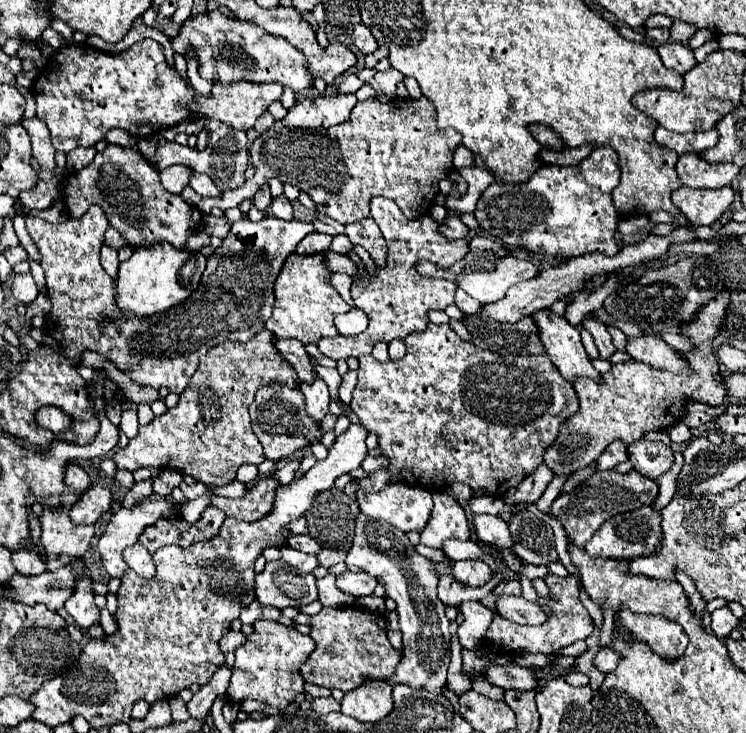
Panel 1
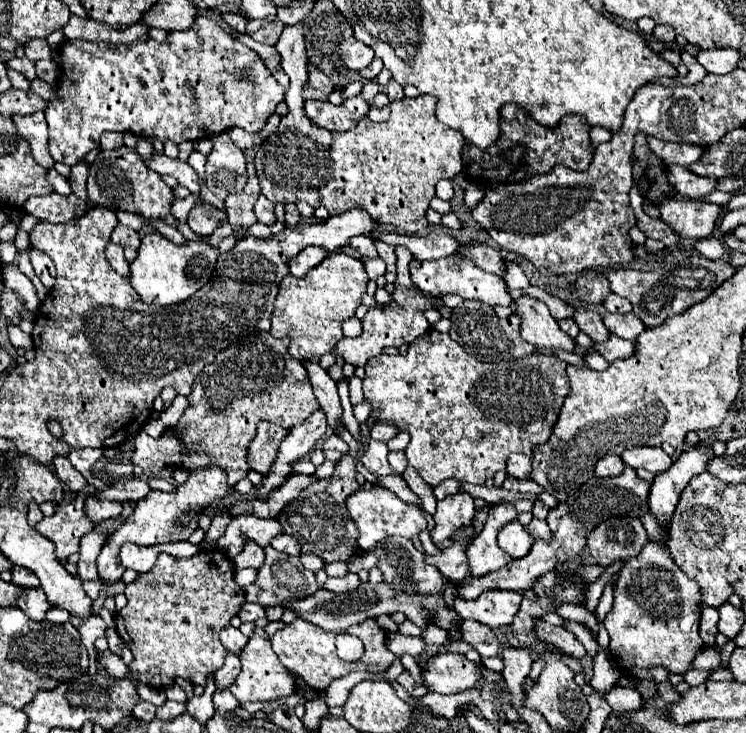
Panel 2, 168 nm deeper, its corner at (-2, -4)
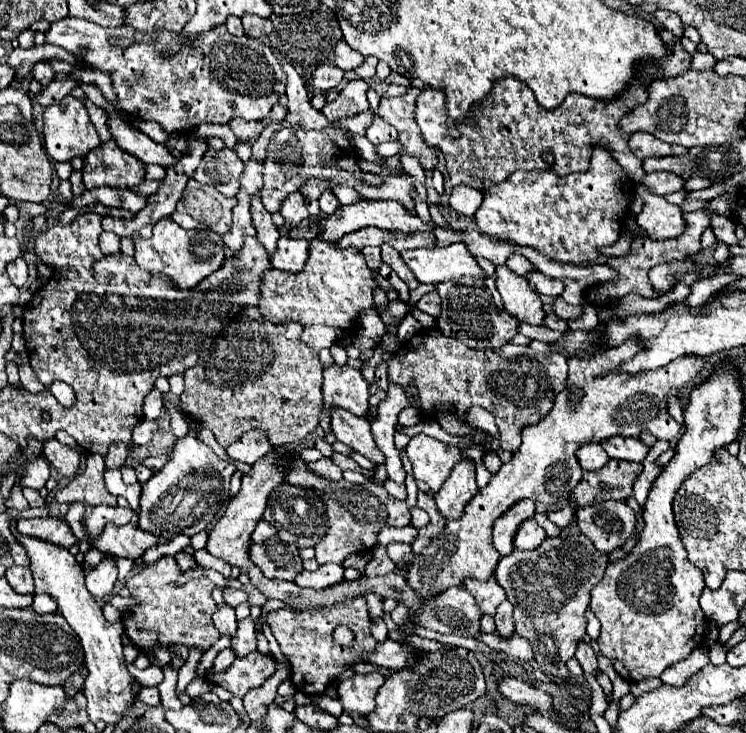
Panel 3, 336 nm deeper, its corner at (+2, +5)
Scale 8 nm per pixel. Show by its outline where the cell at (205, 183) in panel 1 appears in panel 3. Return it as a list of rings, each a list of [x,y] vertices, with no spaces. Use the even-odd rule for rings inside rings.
[[[110,114],[108,126],[110,126],[112,138],[116,140],[116,144],[122,150],[126,150],[128,154],[140,158],[142,162],[146,162],[146,164],[160,164],[164,168],[170,168],[170,166],[176,164],[176,158],[172,156],[172,152],[164,144],[156,144],[144,132],[134,128],[130,122]]]

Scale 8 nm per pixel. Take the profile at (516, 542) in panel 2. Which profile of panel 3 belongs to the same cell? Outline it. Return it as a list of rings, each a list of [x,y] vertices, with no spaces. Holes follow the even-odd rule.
[[[524,520],[520,524],[520,528],[516,530],[516,536],[514,536],[514,548],[518,550],[532,550],[532,548],[538,548],[546,538],[546,532],[536,524],[536,520]]]

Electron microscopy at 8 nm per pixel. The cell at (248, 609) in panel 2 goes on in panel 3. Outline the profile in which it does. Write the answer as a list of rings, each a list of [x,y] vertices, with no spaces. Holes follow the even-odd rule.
[[[224,588],[224,600],[226,600],[226,604],[228,604],[228,606],[236,608],[236,606],[240,606],[240,604],[248,602],[248,596],[246,596],[246,592],[244,592],[244,590]]]

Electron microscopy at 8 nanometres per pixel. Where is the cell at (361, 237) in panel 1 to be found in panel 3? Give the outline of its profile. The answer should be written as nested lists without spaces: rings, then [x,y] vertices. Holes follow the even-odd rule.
[[[382,244],[380,250],[382,250],[382,262],[388,264],[412,290],[418,288],[418,280],[412,276],[410,268],[408,268],[408,266],[404,264],[404,260],[400,258],[400,252],[398,252],[396,248],[390,248],[390,244]]]

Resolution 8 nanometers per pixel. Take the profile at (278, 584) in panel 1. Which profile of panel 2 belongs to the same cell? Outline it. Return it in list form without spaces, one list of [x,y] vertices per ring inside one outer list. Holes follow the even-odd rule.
[[[272,547],[264,549],[266,553],[266,561],[264,565],[258,569],[258,577],[254,583],[250,583],[248,587],[244,587],[244,597],[246,601],[252,603],[260,603],[262,607],[274,607],[274,605],[282,605],[282,601],[296,601],[296,599],[304,599],[310,597],[318,591],[318,583],[312,571],[304,569],[300,563],[300,555],[288,555],[288,553],[280,553]]]

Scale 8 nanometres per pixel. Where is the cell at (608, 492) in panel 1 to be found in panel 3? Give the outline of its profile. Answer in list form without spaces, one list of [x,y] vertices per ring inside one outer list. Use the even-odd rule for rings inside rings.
[[[610,460],[604,468],[600,470],[592,470],[592,472],[584,472],[580,484],[572,490],[570,500],[576,504],[576,510],[592,506],[592,504],[600,504],[604,500],[620,500],[626,502],[632,496],[632,484],[634,478],[642,472],[642,464],[638,462],[626,462],[626,460]]]

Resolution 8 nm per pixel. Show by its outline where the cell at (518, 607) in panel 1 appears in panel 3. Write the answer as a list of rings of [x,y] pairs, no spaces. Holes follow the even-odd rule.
[[[580,640],[578,648],[576,648],[576,658],[578,658],[578,662],[580,662],[580,666],[582,666],[582,670],[584,670],[584,672],[594,674],[594,672],[598,670],[596,654],[594,654],[592,646],[590,646],[590,644],[586,644],[584,640]]]

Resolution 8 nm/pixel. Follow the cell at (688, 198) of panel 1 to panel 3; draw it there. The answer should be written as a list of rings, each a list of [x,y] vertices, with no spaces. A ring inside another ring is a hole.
[[[638,186],[636,194],[644,198],[644,210],[636,216],[636,222],[648,232],[648,238],[666,240],[684,232],[686,220],[682,206],[670,204],[664,196],[650,192],[646,186]]]

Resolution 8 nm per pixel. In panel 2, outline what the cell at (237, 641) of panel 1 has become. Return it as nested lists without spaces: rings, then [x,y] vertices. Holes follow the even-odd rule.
[[[226,627],[220,631],[220,643],[230,651],[230,653],[240,653],[244,645],[248,643],[248,637],[240,633],[240,629]]]

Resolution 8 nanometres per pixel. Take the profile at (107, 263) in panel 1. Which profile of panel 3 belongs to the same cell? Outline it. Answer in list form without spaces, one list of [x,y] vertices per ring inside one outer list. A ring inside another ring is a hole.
[[[102,232],[100,234],[100,250],[104,254],[118,254],[120,252],[120,236],[112,232]]]

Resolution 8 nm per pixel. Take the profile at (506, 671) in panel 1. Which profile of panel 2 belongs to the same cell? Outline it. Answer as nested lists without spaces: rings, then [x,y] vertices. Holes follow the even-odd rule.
[[[436,653],[428,659],[428,665],[420,665],[422,681],[432,693],[462,693],[474,685],[492,685],[502,679],[500,673],[486,667],[478,667],[464,655]]]

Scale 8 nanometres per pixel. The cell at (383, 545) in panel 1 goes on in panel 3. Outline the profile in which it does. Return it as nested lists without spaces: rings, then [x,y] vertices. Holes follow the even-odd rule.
[[[390,542],[390,544],[386,546],[386,552],[388,552],[390,560],[392,560],[398,568],[402,568],[404,572],[412,566],[414,552],[412,552],[410,544],[404,544],[404,542]]]

